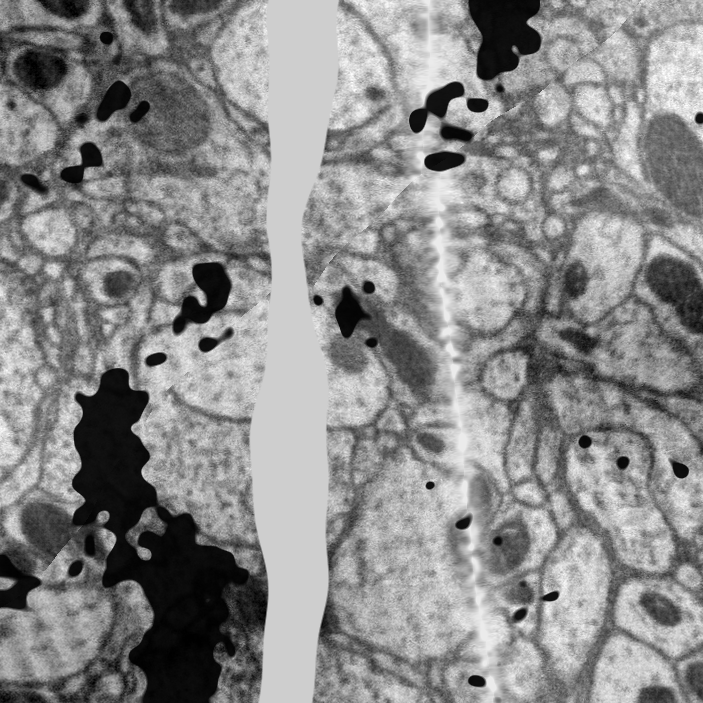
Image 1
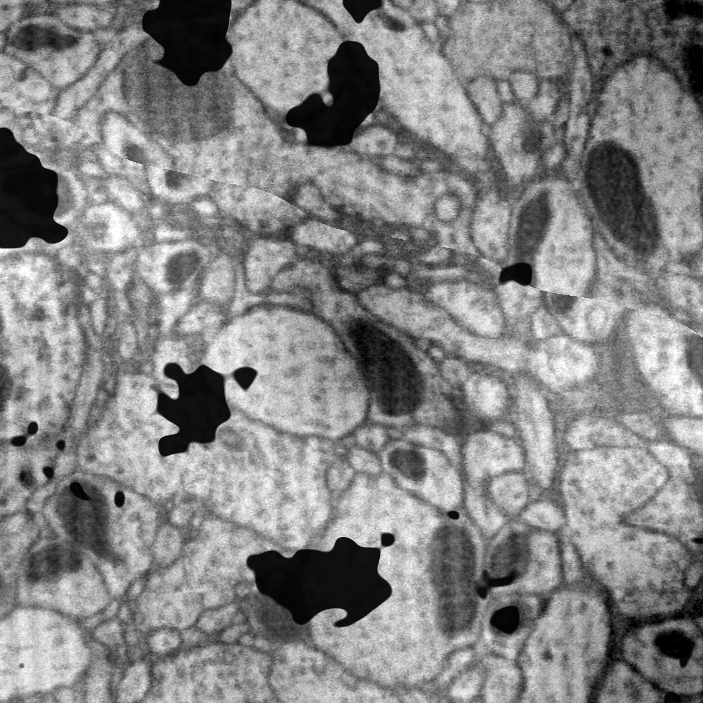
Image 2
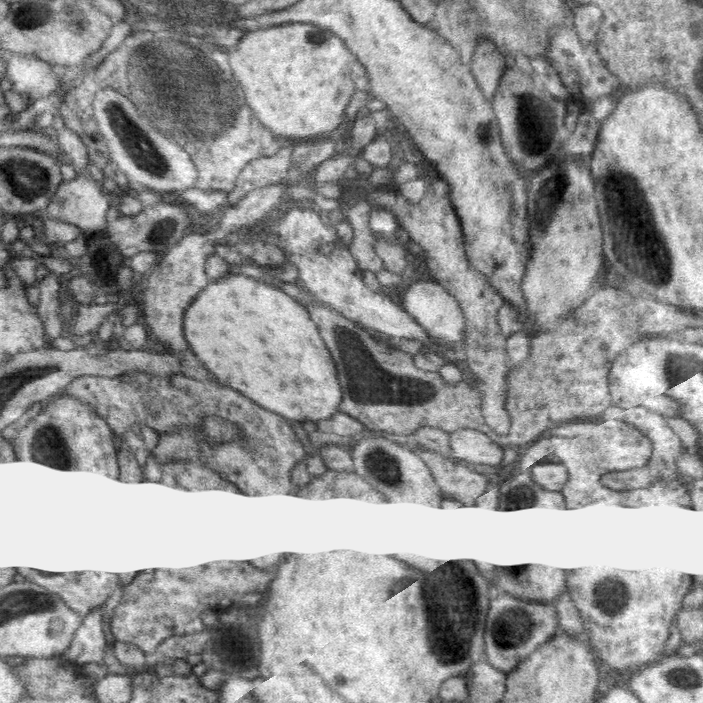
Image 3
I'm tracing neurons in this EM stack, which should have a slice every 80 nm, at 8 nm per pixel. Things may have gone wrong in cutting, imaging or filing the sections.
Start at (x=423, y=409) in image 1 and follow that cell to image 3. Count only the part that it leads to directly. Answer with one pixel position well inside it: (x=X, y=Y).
(x=459, y=484)

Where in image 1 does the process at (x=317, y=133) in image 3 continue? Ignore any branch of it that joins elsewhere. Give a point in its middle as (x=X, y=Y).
(x=263, y=61)

